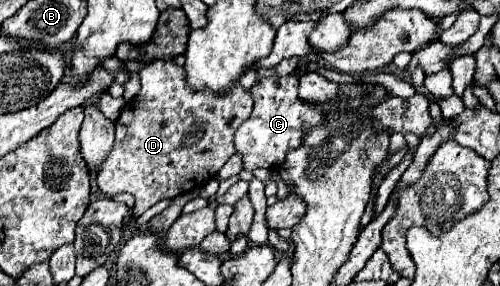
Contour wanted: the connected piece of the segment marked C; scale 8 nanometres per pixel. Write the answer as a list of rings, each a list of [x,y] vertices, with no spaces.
[[[280,76],[280,78],[264,78],[258,80],[250,94],[254,98],[254,110],[244,122],[234,138],[236,152],[242,156],[244,170],[256,168],[282,168],[286,154],[302,146],[304,136],[310,128],[322,126],[326,116],[320,104],[308,104],[298,96],[298,78],[296,76]]]

